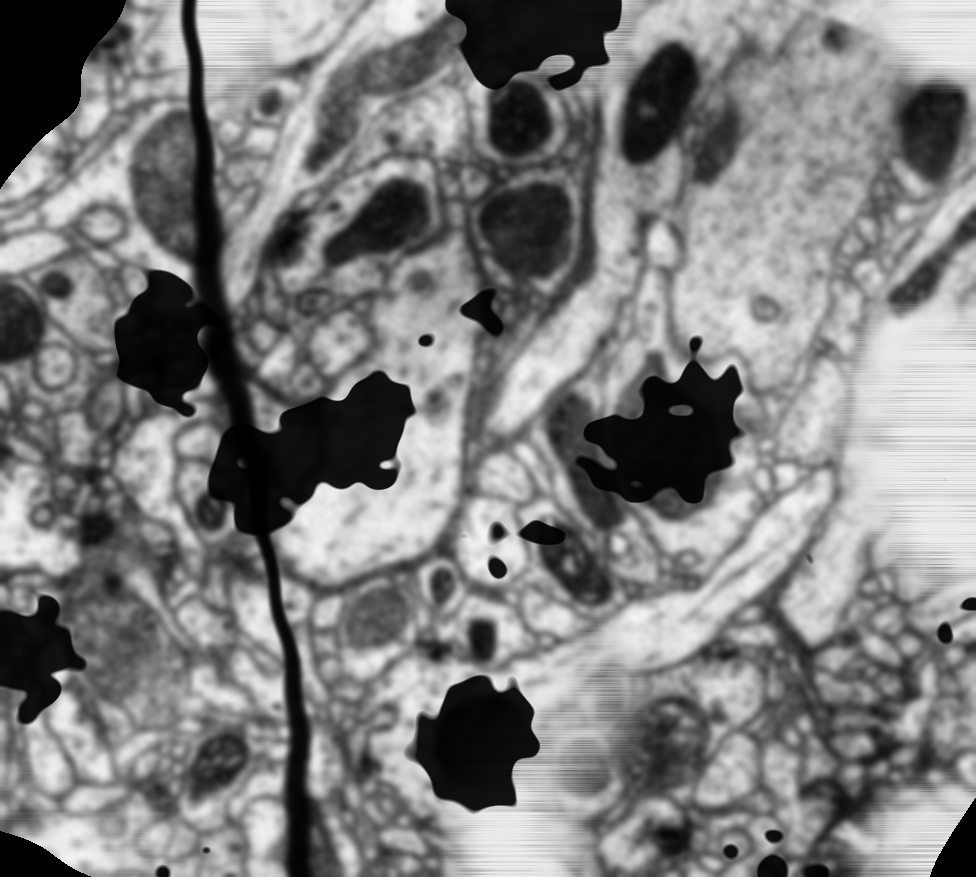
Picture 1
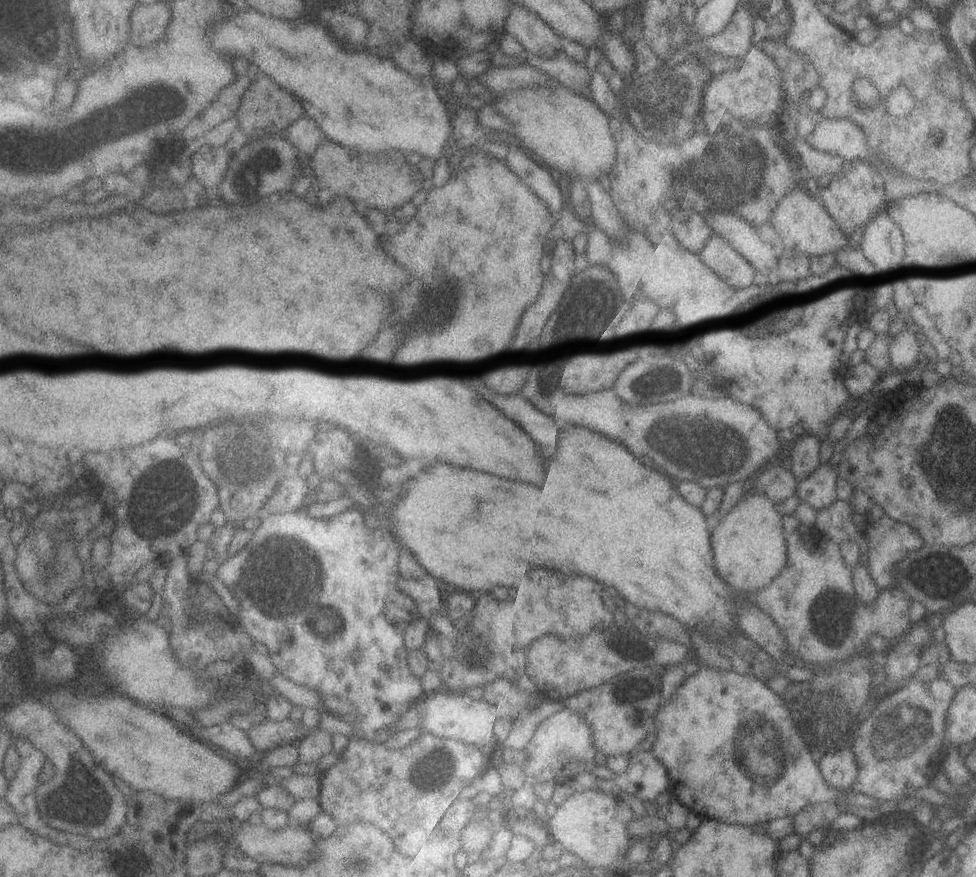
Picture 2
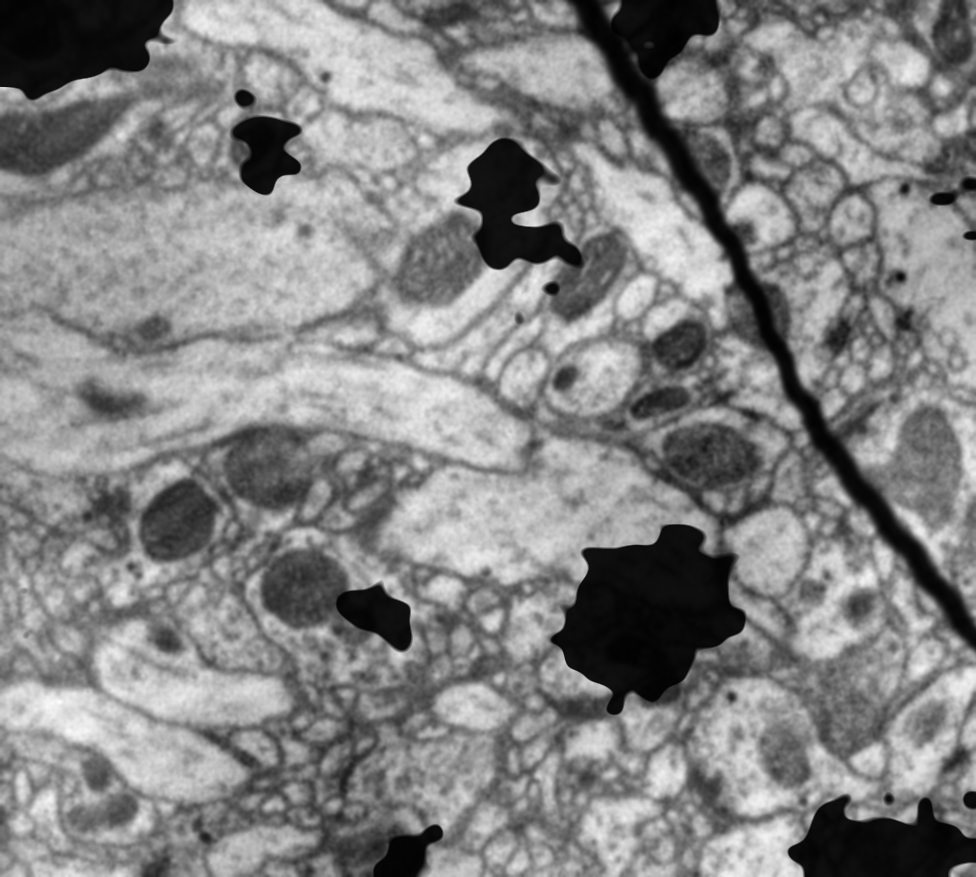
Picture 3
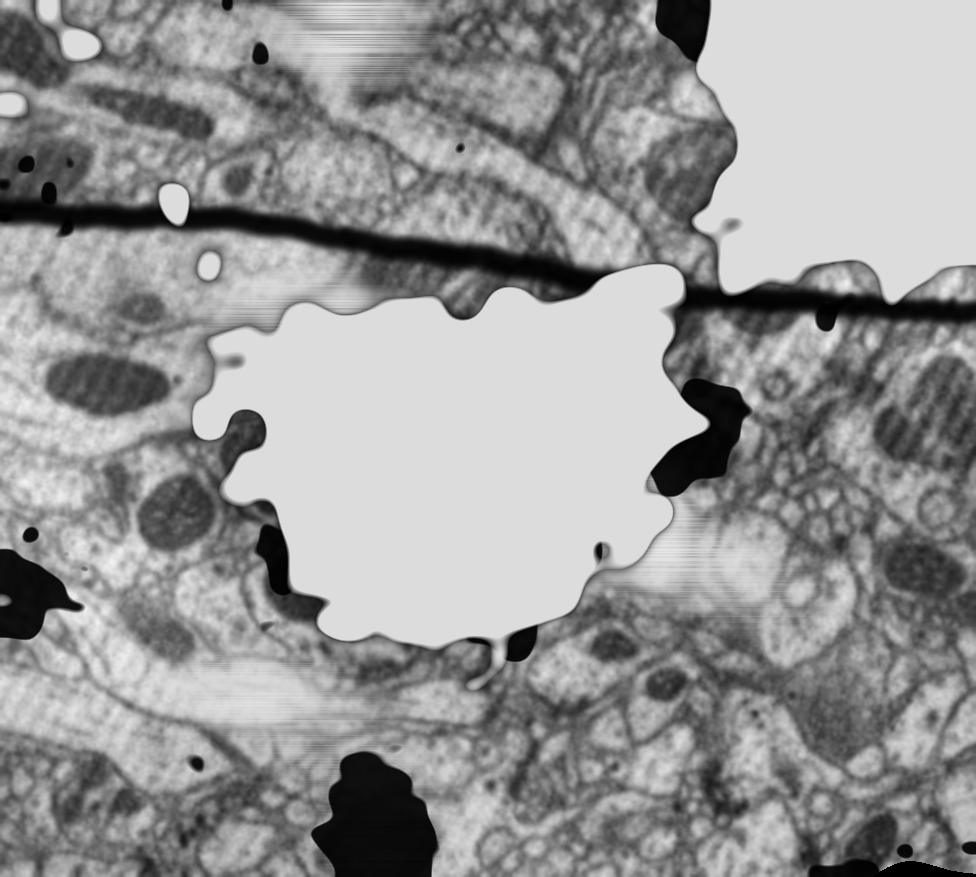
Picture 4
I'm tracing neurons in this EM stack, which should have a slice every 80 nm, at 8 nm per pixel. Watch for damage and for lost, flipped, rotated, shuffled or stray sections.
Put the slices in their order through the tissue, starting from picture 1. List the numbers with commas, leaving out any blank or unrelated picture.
1, 4, 3, 2

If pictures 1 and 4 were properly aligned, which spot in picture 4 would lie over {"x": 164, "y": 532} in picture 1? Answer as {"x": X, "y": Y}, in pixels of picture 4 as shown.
{"x": 711, "y": 716}

